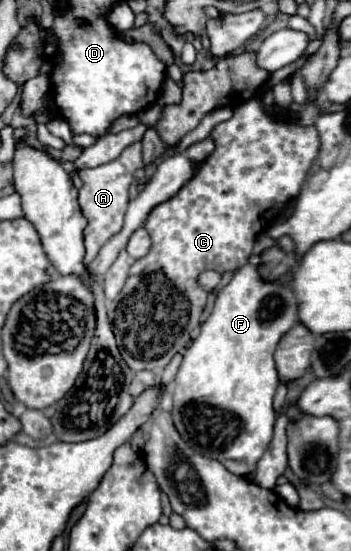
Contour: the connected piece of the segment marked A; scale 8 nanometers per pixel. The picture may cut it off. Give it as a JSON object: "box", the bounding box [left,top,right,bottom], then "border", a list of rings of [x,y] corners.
{"box":[78,142,140,264],"border":[[[136,142],[134,146],[128,146],[114,162],[108,162],[104,166],[92,168],[92,170],[80,170],[80,178],[84,180],[84,186],[80,188],[78,194],[78,202],[82,206],[84,216],[88,218],[88,226],[86,226],[86,264],[90,264],[98,250],[102,248],[102,244],[106,240],[110,240],[124,222],[124,214],[126,214],[126,206],[128,206],[128,188],[132,184],[132,178],[116,178],[116,170],[138,170],[140,168],[140,142]]]}

